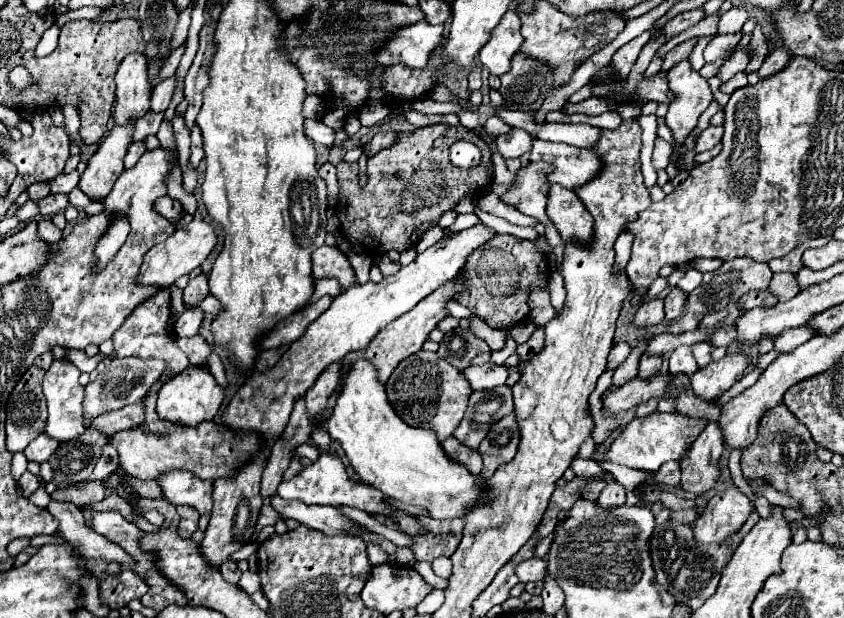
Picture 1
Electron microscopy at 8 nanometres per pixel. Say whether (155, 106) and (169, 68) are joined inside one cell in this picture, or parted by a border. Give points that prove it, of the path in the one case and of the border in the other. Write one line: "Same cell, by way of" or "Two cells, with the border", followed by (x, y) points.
Two cells, with the border (153, 89), (156, 86), (158, 86), (160, 82), (163, 82), (164, 80), (171, 77), (175, 77)

